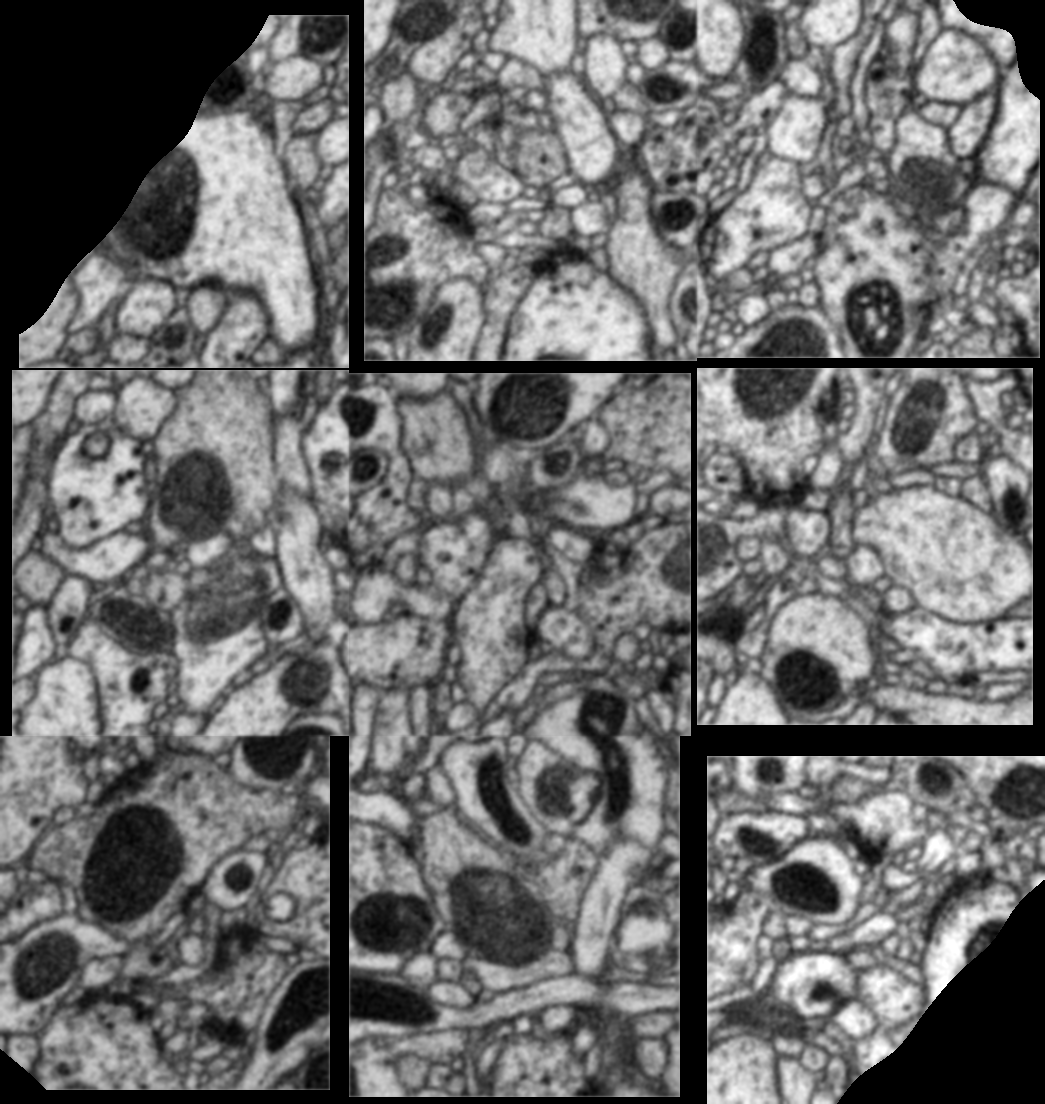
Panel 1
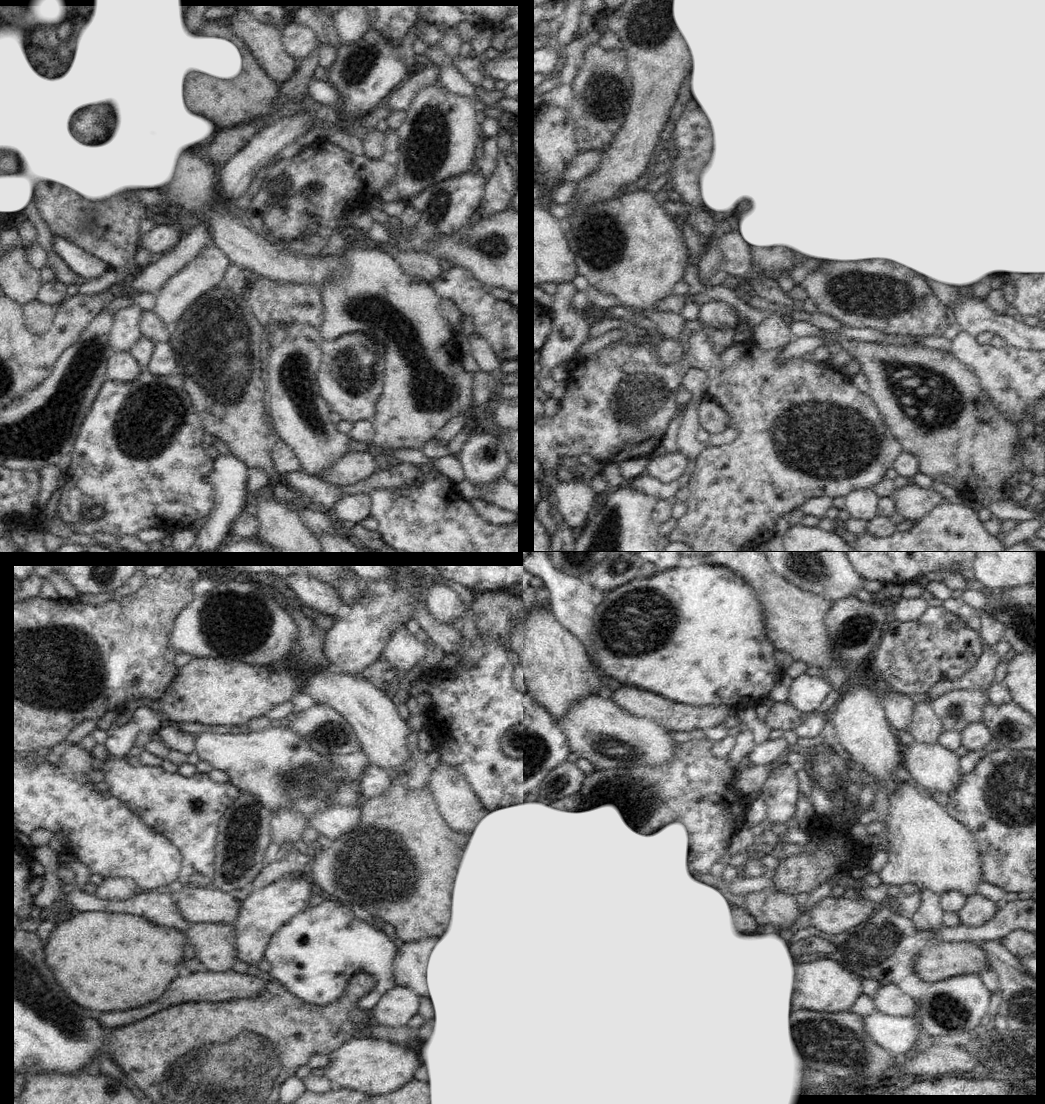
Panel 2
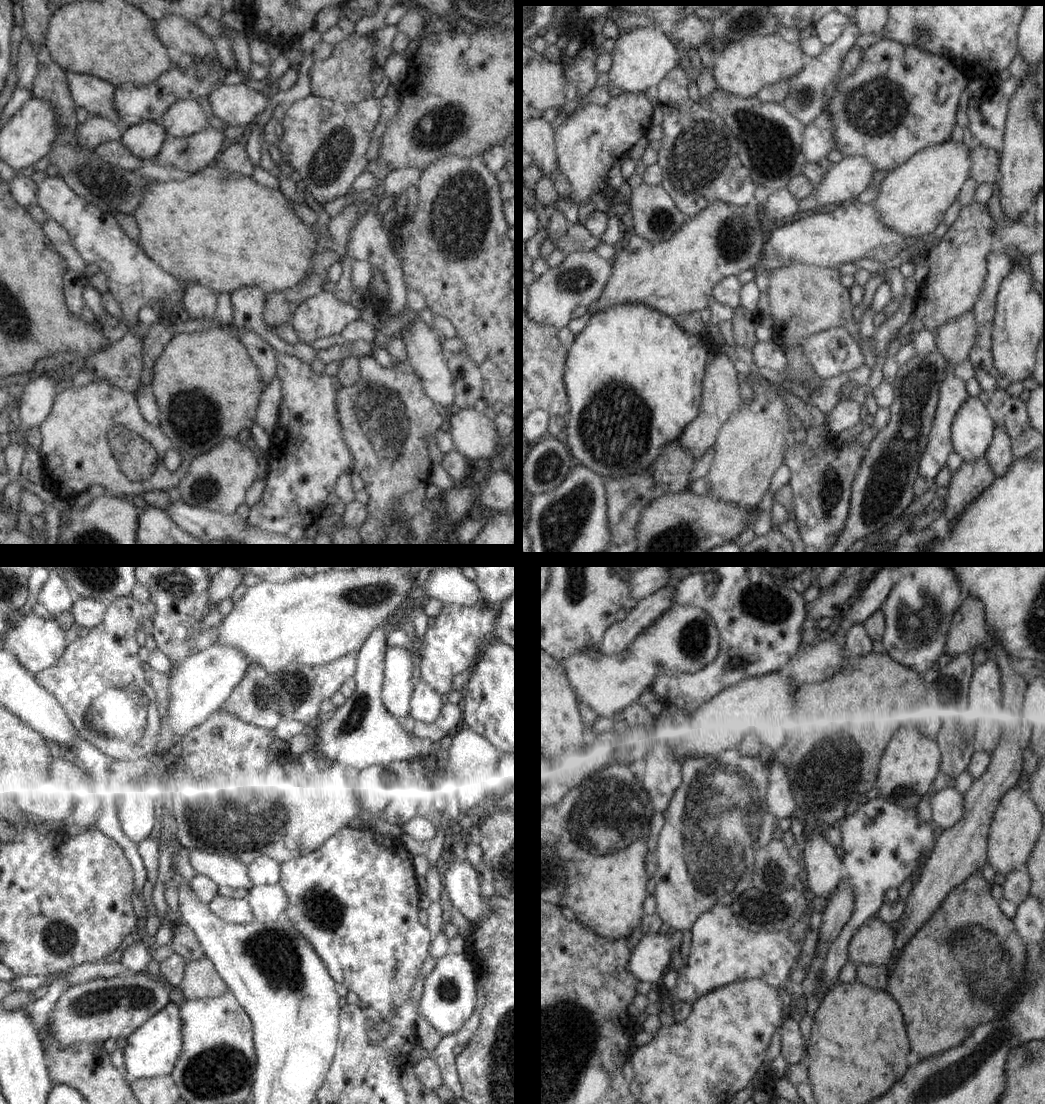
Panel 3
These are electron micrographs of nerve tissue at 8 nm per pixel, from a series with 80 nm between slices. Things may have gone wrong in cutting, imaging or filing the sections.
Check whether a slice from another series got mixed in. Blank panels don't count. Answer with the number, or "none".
none

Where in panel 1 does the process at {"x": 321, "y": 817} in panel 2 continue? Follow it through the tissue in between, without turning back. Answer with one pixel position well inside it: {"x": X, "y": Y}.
{"x": 204, "y": 552}

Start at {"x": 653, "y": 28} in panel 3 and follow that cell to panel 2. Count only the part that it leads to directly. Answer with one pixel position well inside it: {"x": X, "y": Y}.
{"x": 1003, "y": 562}

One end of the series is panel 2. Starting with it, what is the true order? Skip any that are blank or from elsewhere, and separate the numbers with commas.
2, 1, 3

